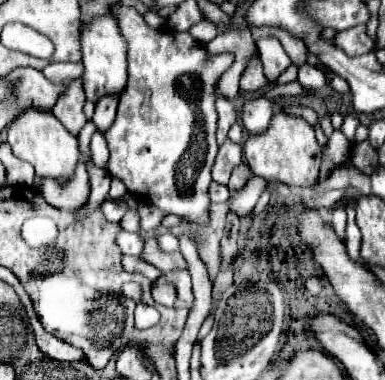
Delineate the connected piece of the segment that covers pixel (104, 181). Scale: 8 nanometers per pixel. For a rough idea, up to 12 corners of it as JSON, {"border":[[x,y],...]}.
{"border":[[86,162],[91,194],[77,214],[91,213],[108,198],[111,175]]}

